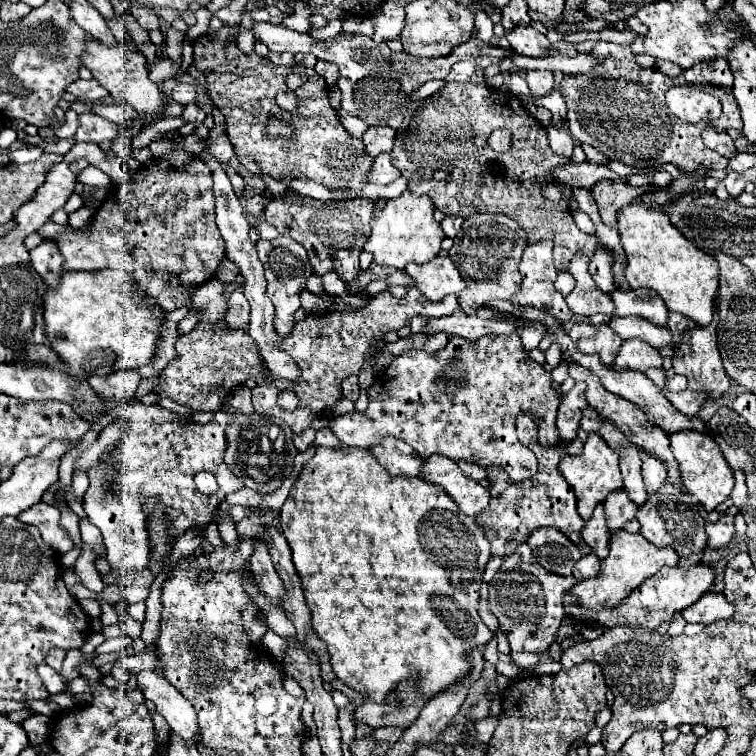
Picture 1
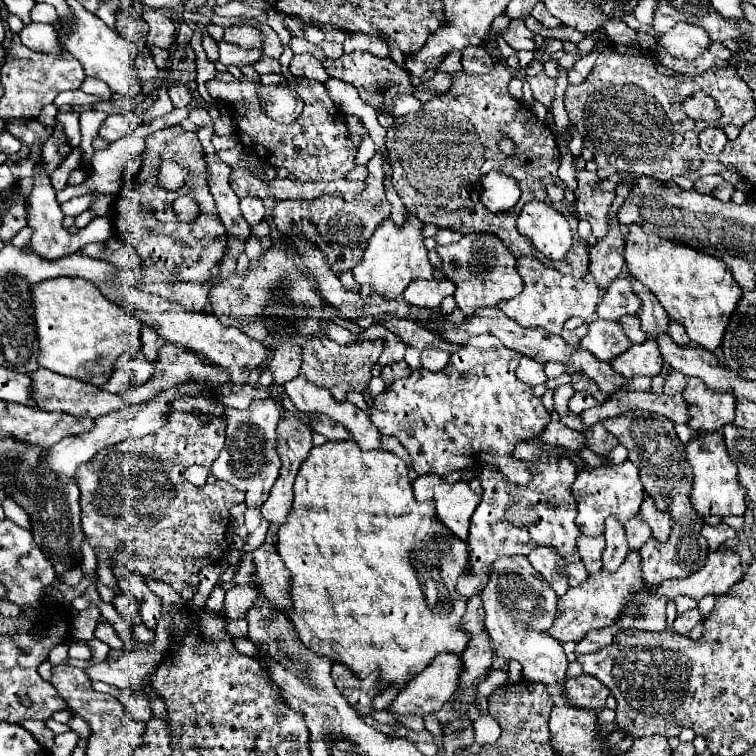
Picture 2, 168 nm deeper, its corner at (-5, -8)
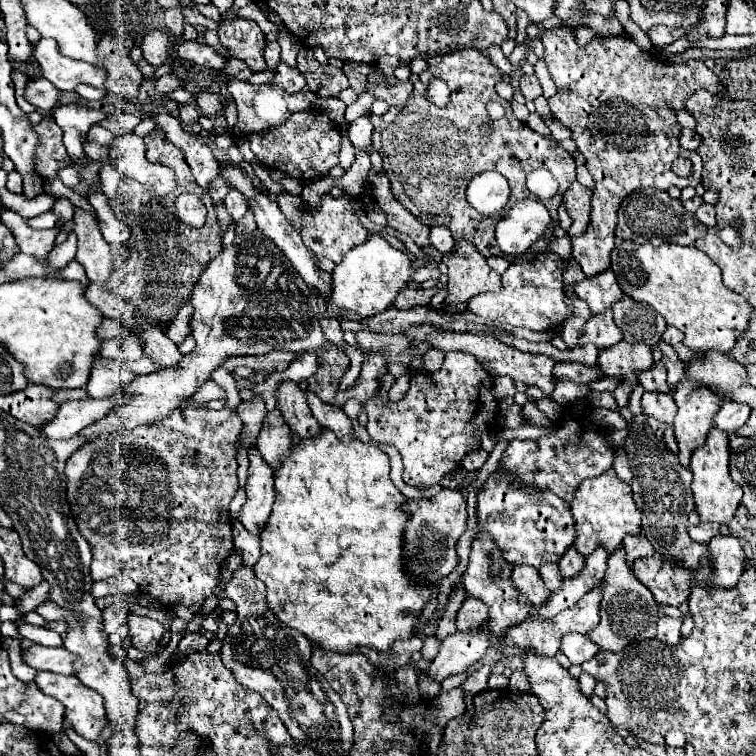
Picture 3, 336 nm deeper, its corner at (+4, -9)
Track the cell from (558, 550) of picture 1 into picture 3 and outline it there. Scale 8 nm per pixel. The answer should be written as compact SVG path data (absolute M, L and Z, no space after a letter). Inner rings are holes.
M515 566L511 580L519 594L535 606L543 604L551 596L551 592L545 590L545 584L539 578L539 572L533 566Z

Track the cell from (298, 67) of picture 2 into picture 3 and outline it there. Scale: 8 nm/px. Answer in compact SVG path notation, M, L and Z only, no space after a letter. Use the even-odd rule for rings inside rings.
M281 62L275 70L275 76L273 76L271 84L281 86L287 94L295 94L295 92L301 92L305 88L305 78L299 74L297 68L291 68L291 66Z

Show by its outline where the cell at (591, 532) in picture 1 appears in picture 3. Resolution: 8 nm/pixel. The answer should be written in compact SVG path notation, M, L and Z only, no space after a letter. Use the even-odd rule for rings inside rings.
M571 546L565 556L559 560L559 574L561 578L571 578L573 574L577 574L581 570L581 566L585 566L585 558L575 550L575 546Z

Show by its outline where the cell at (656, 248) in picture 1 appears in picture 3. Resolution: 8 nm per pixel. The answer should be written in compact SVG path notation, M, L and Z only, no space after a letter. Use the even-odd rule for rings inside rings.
M617 242L611 252L611 270L617 274L621 290L633 300L649 304L653 310L657 310L657 314L665 318L669 326L679 328L685 334L683 344L695 354L705 354L709 350L729 352L737 344L737 338L741 338L741 334L747 330L753 306L743 296L735 294L723 284L721 268L695 246L679 246L679 244L637 246L633 242Z

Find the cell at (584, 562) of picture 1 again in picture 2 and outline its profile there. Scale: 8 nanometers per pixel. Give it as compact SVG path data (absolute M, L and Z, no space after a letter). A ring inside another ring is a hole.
M582 561L568 565L568 583L570 583L572 587L582 585L586 579L588 579L588 573L586 573L586 567L582 565Z

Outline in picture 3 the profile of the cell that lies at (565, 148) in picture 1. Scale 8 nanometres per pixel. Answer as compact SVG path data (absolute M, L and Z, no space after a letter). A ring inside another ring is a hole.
M573 182L565 190L565 194L563 194L563 206L565 206L565 210L569 212L569 216L573 220L573 224L567 230L569 236L583 234L585 226L589 224L589 212L591 212L589 202L591 202L591 196L593 194L585 186L581 186L579 182Z

